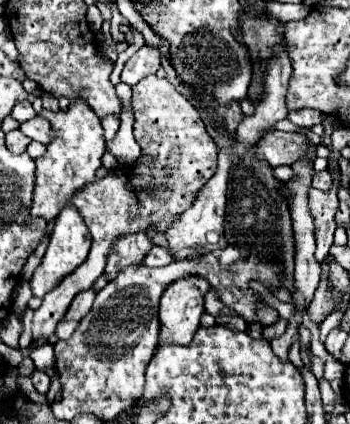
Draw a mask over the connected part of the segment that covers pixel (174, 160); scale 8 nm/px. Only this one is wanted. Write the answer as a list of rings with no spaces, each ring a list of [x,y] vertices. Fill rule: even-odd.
[[[152,75],[134,85],[132,111],[136,119],[134,137],[142,147],[142,155],[132,167],[116,167],[104,179],[96,179],[74,193],[72,205],[78,207],[92,233],[92,249],[88,259],[42,299],[42,305],[34,311],[32,339],[52,337],[74,295],[94,285],[94,281],[104,273],[114,237],[132,231],[146,231],[150,223],[160,231],[166,231],[172,217],[184,213],[192,205],[198,189],[214,175],[218,147],[208,135],[200,113],[166,79]],[[144,185],[154,185],[158,197],[150,199]]]

